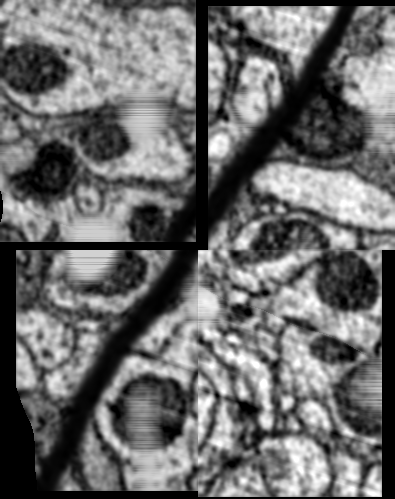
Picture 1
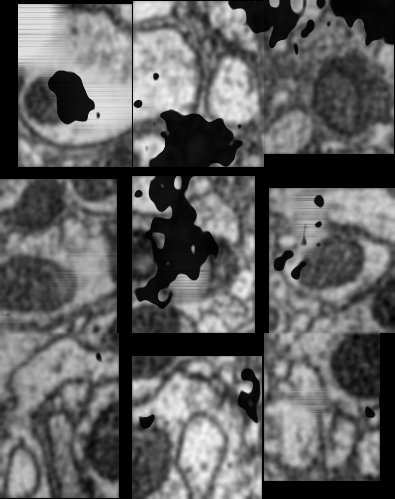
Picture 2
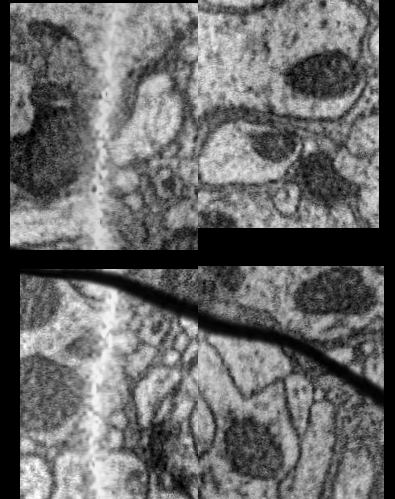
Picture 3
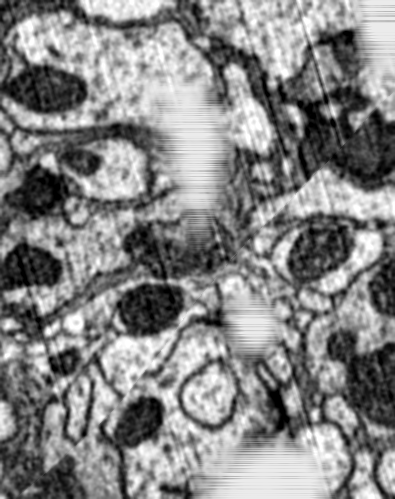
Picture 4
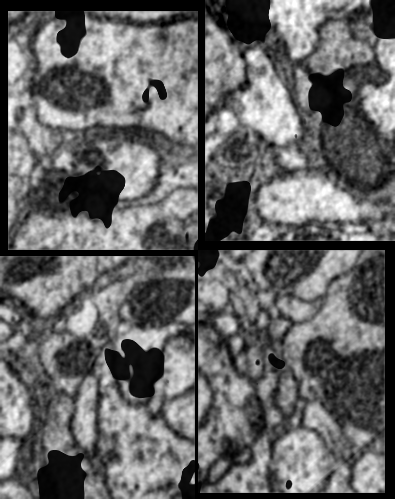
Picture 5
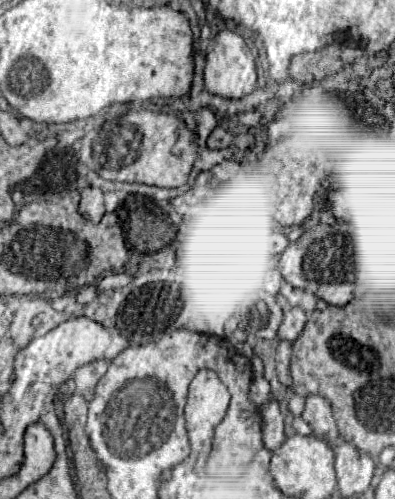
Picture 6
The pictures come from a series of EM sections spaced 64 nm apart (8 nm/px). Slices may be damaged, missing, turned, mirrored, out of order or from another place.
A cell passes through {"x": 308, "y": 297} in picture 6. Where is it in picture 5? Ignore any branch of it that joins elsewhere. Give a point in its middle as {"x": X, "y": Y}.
{"x": 292, "y": 308}

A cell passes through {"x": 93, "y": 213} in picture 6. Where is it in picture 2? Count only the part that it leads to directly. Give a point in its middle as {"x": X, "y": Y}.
{"x": 75, "y": 232}

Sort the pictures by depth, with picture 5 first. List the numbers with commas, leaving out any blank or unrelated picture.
5, 4, 3, 1, 2, 6

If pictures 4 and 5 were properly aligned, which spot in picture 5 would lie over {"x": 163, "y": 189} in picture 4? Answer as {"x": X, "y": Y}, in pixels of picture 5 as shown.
{"x": 182, "y": 187}

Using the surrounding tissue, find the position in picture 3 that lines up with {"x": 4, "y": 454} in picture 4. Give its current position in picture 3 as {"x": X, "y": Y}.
{"x": 378, "y": 443}

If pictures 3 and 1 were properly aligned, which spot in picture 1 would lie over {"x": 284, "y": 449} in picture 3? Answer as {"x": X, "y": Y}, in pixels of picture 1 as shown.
{"x": 111, "y": 417}

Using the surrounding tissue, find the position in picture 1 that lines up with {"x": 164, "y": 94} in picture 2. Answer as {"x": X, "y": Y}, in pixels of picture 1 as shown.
{"x": 168, "y": 72}

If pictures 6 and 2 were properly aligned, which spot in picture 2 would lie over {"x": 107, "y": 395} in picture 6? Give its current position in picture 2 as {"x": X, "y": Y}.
{"x": 93, "y": 413}

